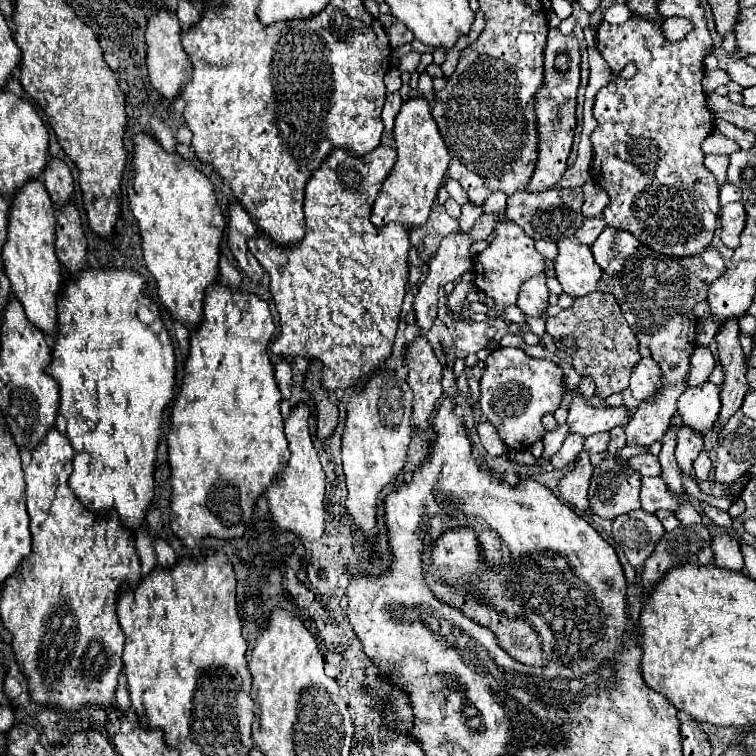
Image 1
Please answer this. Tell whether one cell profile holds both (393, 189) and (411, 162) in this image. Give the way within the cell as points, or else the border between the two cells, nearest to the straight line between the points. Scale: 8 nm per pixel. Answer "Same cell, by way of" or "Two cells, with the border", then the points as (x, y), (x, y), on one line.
Same cell, by way of (401, 175)

